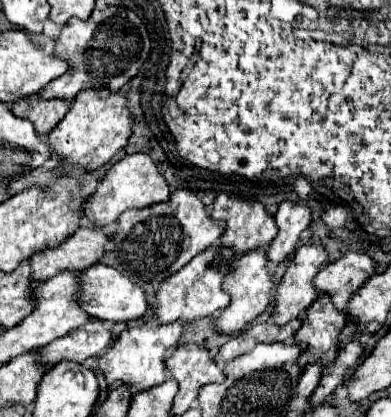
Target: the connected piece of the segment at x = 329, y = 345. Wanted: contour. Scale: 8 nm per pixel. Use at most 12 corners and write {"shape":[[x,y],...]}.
{"shape":[[328,295],[306,311],[294,341],[306,343],[298,365],[330,365],[346,325]]}

